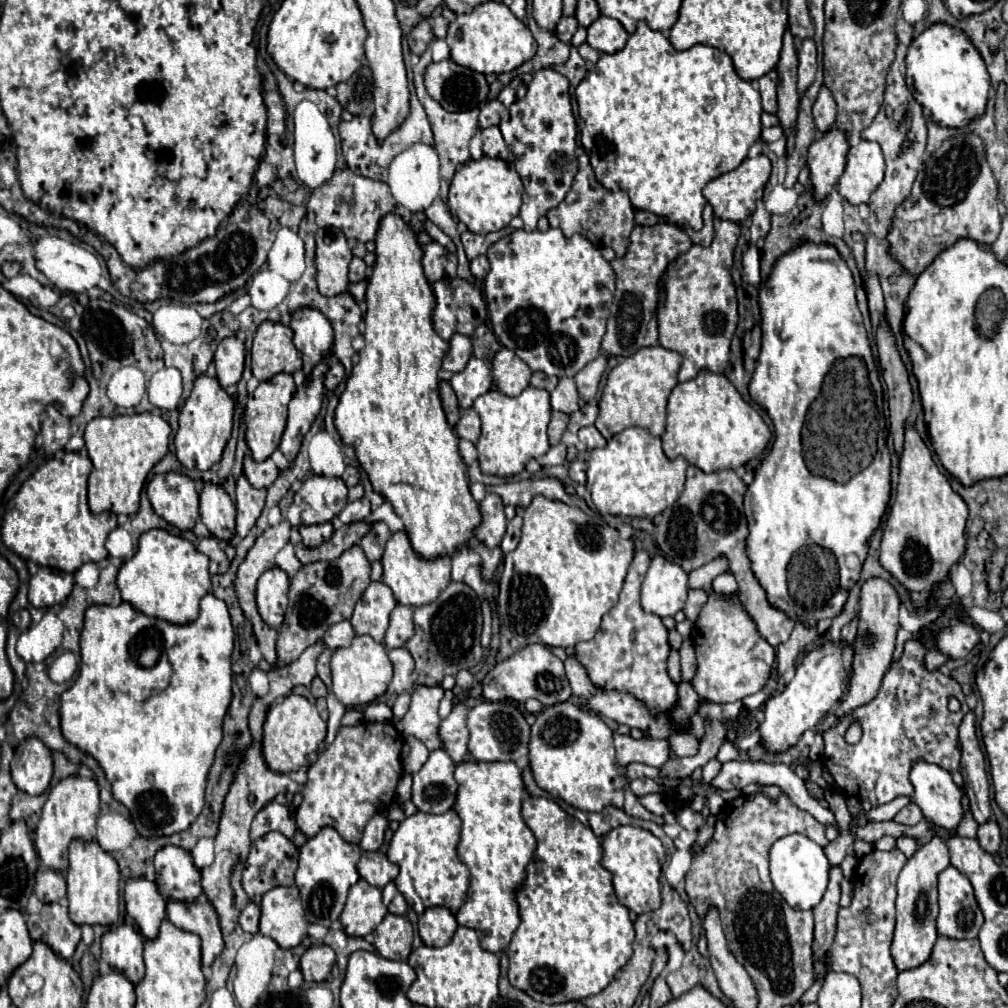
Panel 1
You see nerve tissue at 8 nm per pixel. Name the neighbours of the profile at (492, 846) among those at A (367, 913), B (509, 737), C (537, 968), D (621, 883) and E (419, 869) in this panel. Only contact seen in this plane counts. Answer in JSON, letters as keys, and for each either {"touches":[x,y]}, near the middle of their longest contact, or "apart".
{"A":"apart","B":{"touches":[493,761]},"C":{"touches":[525,869]},"D":"apart","E":{"touches":[461,860]}}

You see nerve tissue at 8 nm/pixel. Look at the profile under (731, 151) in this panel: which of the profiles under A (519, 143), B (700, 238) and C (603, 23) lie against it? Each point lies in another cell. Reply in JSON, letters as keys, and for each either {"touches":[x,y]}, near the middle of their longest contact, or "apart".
{"A":{"touches":[577,133]},"B":{"touches":[702,221]},"C":{"touches":[617,51]}}

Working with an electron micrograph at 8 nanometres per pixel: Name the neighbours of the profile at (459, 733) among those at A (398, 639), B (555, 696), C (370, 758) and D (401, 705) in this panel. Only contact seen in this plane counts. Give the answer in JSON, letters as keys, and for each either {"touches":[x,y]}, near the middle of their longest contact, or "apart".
{"A":"apart","B":"apart","C":"apart","D":"apart"}

